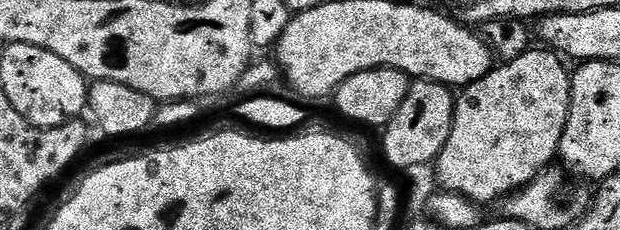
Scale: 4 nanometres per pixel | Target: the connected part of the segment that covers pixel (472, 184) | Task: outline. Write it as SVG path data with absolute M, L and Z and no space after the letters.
M529 51L518 59L497 64L482 80L463 86L461 93L464 94L456 97L456 118L452 120L450 139L446 139L446 147L442 147L434 162L441 190L457 193L477 203L499 202L529 185L557 160L562 131L570 111L572 79L569 70L564 70L565 62L555 52L543 52Z

